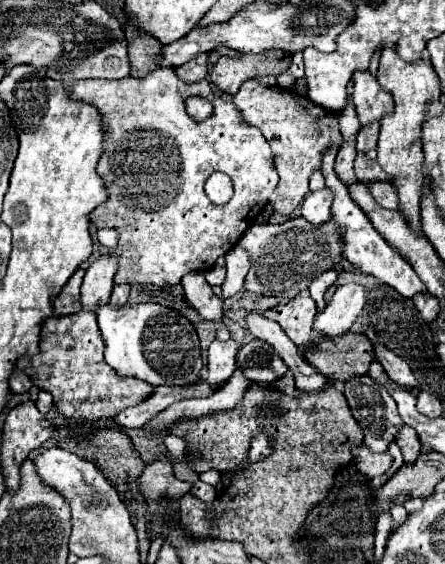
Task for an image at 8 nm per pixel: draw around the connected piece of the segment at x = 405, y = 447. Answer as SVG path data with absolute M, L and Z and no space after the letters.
M401 425L399 427L399 433L395 437L395 443L401 447L401 453L403 453L403 459L405 463L413 463L421 451L421 443L419 443L419 437L415 435L413 427L409 425Z

